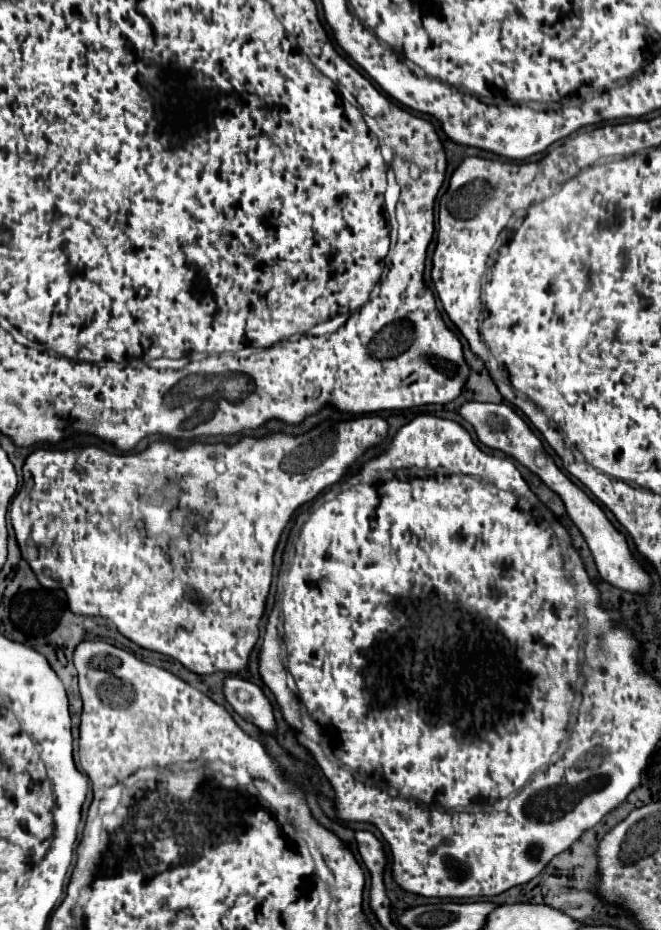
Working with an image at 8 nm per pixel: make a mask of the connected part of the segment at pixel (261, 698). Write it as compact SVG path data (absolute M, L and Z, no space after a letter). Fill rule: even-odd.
M227 677L225 679L225 699L227 703L247 721L255 723L261 731L271 733L277 731L273 705L263 693L263 689L247 679L239 677Z

